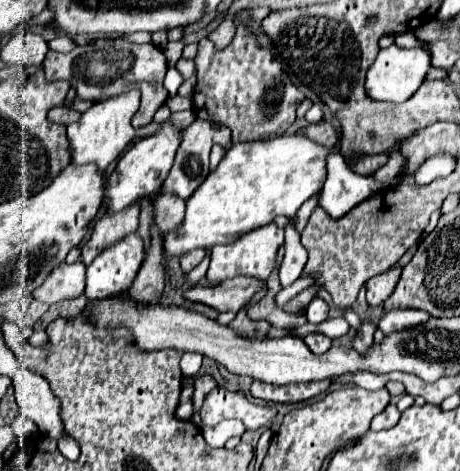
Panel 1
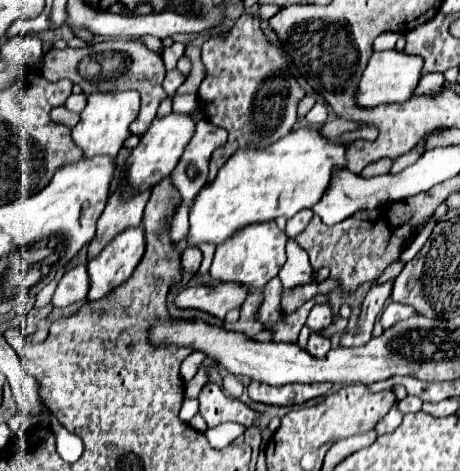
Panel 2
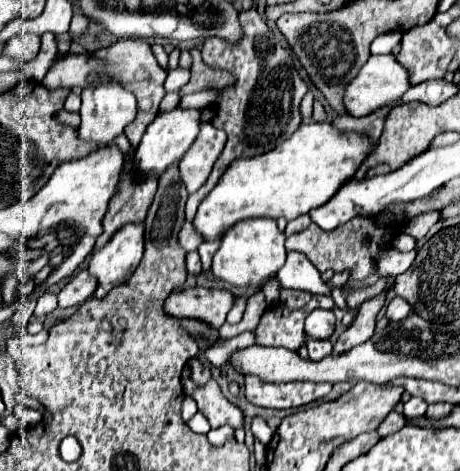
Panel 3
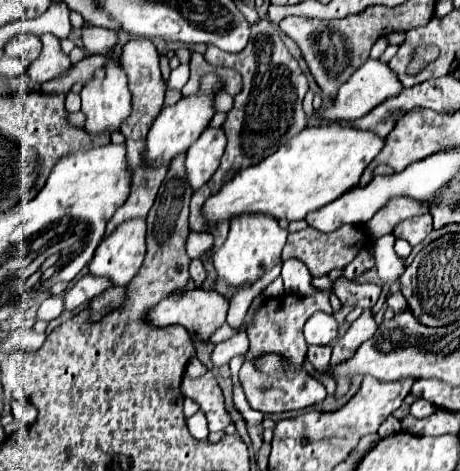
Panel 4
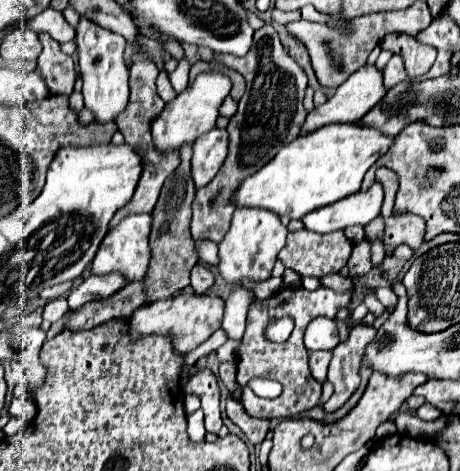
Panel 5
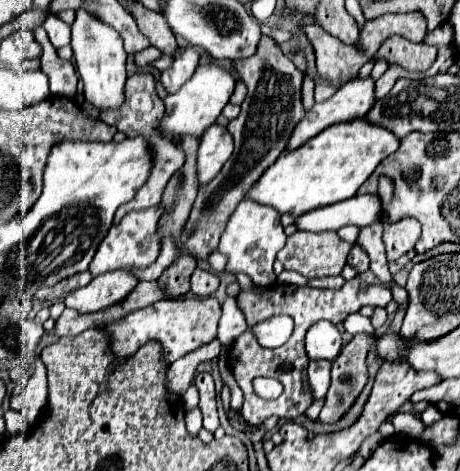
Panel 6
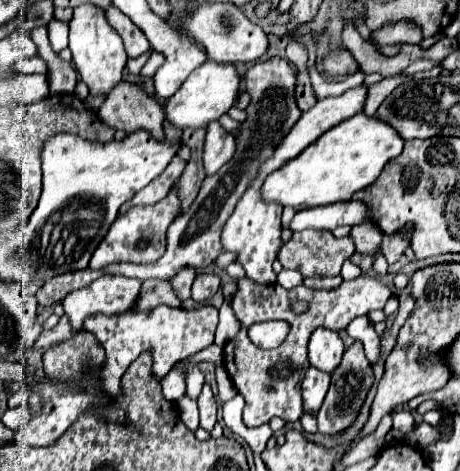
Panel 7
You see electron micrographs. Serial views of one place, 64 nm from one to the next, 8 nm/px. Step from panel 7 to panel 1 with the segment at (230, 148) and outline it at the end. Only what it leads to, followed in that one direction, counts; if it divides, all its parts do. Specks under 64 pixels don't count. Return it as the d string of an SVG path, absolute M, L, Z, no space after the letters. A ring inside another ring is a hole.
M194 120L188 128L184 128L184 140L178 148L176 154L176 162L164 182L164 192L168 194L176 194L184 200L188 200L188 196L192 196L192 192L206 180L208 176L208 158L210 158L210 150L214 144L222 144L222 146L230 146L230 132L228 128L220 126L220 124L212 124L208 120Z

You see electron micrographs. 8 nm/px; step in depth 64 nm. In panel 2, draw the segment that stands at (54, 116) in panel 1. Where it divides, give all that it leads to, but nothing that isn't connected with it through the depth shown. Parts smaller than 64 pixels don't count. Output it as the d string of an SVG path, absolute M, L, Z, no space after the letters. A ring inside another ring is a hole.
M60 106L60 108L54 108L52 112L50 112L50 118L54 120L54 122L60 122L60 124L66 124L66 126L76 126L78 124L78 118L80 118L80 114L74 114L74 112L70 112L70 110L66 110L64 106Z

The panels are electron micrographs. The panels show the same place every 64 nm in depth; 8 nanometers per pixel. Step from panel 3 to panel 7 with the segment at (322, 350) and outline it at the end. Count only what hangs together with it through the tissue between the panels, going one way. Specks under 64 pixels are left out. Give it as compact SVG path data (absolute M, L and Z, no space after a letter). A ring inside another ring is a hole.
M310 368L306 372L306 378L302 382L302 400L304 400L304 414L318 414L322 400L328 392L330 376L324 376L324 372L316 372L316 368Z

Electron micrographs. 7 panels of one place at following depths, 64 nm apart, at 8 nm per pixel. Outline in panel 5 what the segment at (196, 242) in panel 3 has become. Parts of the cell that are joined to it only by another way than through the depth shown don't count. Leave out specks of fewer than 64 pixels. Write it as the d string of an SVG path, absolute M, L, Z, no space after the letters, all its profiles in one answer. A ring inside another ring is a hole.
M204 240L204 244L196 244L196 250L198 250L198 258L210 266L218 266L220 258L218 258L218 246Z

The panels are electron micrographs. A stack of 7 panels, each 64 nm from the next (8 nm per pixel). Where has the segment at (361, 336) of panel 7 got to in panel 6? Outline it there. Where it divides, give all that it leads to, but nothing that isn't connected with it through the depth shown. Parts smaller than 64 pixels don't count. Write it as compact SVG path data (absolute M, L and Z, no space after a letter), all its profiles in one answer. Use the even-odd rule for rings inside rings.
M350 314L350 318L344 320L344 328L346 332L350 332L352 336L356 334L368 334L368 336L376 336L372 324L370 324L370 318L364 318L360 314Z

